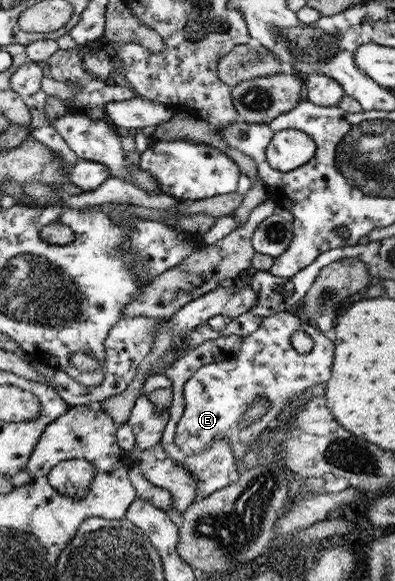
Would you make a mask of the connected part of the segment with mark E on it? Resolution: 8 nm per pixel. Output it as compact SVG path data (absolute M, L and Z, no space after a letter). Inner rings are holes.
M296 311L281 312L262 320L262 323L243 338L240 349L230 359L202 365L184 384L184 411L174 443L186 455L196 455L208 449L215 441L225 440L232 449L236 465L250 452L260 457L260 438L278 414L293 400L299 403L310 394L313 385L326 383L332 371L334 345L330 339ZM303 331L314 340L310 353L300 353L292 347L292 334ZM261 396L269 401L269 408L253 424L246 425L247 409ZM226 438L226 439L225 439Z

